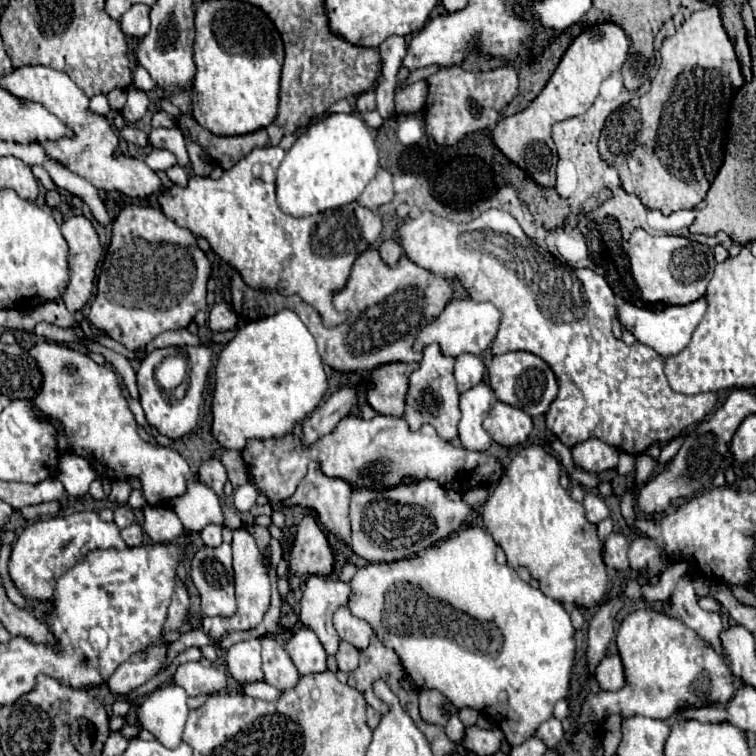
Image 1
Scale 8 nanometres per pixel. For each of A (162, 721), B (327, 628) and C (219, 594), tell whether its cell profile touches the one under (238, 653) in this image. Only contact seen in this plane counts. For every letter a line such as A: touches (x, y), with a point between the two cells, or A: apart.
A: apart
B: apart
C: apart

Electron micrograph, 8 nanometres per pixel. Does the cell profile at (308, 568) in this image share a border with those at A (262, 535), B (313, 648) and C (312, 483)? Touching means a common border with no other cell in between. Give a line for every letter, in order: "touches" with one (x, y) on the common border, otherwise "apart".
A: apart
B: apart
C: touches (319, 522)

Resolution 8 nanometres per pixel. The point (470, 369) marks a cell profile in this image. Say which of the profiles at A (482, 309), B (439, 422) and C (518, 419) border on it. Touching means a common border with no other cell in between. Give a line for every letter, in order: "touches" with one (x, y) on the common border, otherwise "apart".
A: touches (469, 353)
B: touches (454, 376)
C: apart

